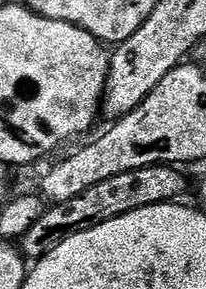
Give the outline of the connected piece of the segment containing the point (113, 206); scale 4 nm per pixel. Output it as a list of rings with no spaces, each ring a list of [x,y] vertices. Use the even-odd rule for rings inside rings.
[[[153,164],[140,170],[128,170],[128,174],[116,174],[116,178],[107,178],[105,182],[99,182],[92,186],[92,190],[84,190],[76,198],[72,198],[63,204],[47,207],[46,212],[21,237],[20,251],[27,261],[37,262],[42,260],[64,238],[72,238],[72,234],[80,234],[84,230],[92,230],[92,226],[100,226],[100,222],[108,222],[112,218],[120,218],[120,214],[132,214],[132,210],[140,210],[144,206],[156,206],[157,204],[172,204],[183,199],[186,192],[185,171],[174,166]]]

